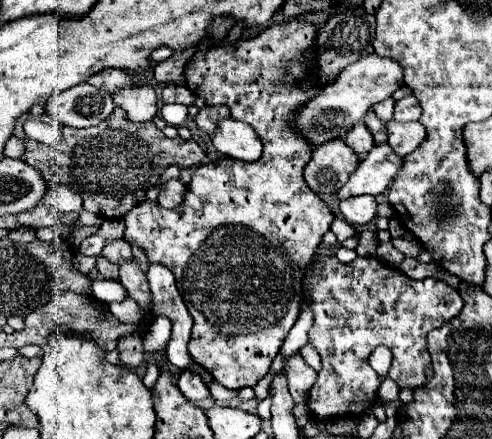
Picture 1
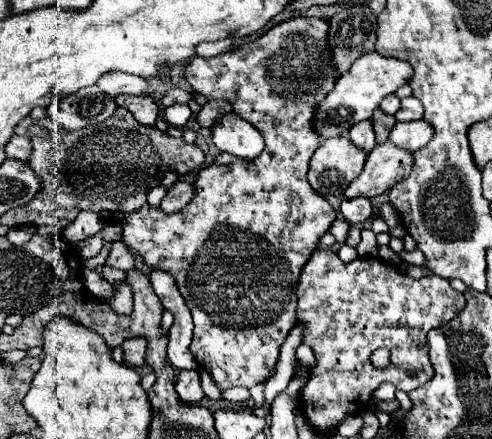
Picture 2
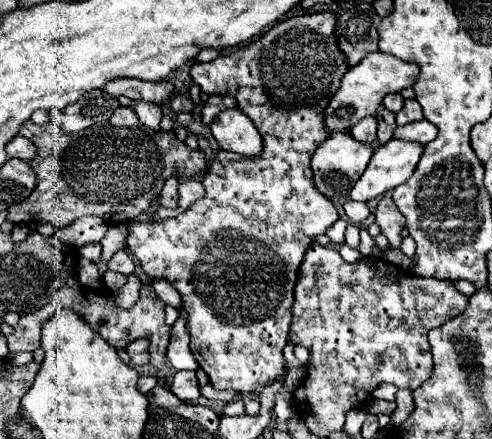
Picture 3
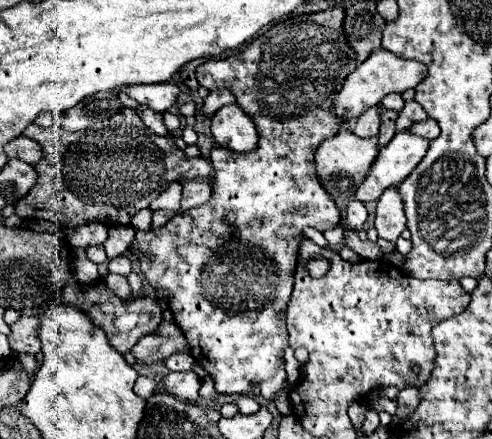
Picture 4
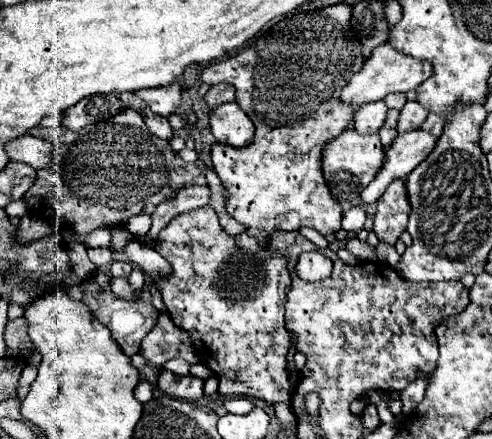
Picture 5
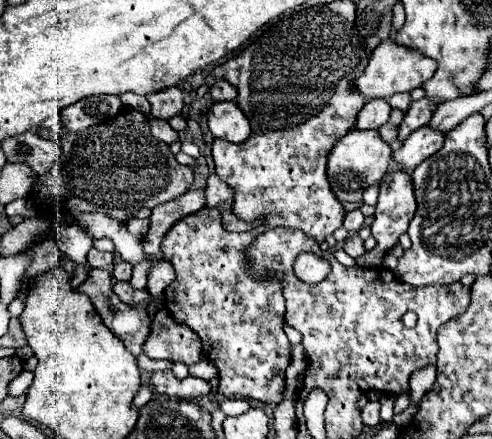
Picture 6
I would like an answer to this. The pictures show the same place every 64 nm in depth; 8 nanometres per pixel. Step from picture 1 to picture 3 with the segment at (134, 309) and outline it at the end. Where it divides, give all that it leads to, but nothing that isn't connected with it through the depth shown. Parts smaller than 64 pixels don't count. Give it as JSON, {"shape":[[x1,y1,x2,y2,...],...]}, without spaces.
{"shape":[[130,274,128,276,128,282,124,284,124,288,118,290,118,294,116,294,116,304,122,306,122,308,130,308,138,300,140,288,142,288,140,278,136,274]]}

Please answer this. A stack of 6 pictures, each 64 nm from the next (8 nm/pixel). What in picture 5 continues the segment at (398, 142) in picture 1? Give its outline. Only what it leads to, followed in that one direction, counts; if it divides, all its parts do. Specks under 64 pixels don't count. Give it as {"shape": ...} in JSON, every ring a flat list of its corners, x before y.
{"shape":[[430,112,428,118,424,120,422,128,434,136,440,136,440,132,444,130,444,124,446,124,446,116,436,116,436,112]]}

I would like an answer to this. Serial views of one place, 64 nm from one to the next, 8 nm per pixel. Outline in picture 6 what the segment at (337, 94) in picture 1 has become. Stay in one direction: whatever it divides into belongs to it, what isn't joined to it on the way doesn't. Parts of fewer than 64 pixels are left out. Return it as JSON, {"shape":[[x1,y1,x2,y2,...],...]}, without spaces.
{"shape":[[392,38,384,40,384,44,378,44,378,48,372,52,370,62,364,70,364,74,356,80,356,88,360,94,370,98,390,98,398,92,412,92,414,88,422,86,426,80,430,80,436,72,436,62,432,58,426,58,424,54,416,52,414,48,404,48,396,44]]}

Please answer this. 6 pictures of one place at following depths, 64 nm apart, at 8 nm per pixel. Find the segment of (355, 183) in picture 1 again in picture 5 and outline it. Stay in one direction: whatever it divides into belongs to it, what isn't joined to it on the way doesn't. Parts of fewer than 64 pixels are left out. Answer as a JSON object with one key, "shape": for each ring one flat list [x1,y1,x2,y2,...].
{"shape":[[420,128,398,136,398,138,392,142,392,146,386,148,384,166,382,166,382,170,376,174,376,180,372,180,372,182,362,190,362,194,360,194,362,202,364,202,364,204,374,204,374,202,384,194,386,186,388,186,392,180,396,180,396,178,406,178,406,176,428,156,428,152,432,152,432,148,436,148,436,140,438,140,436,136,432,136,430,132,424,132,424,130,420,130]]}

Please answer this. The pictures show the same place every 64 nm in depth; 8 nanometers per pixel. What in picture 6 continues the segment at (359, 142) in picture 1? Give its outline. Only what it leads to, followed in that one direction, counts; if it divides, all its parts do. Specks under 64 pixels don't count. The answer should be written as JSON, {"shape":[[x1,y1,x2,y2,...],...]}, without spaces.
{"shape":[[380,98,368,100,368,102,364,104,364,108,360,110,360,114,358,114,358,124,356,124,356,128,360,128,360,130,380,128,380,126,388,120,390,112,392,112,392,106,388,104,386,98,384,98,384,100,380,100]]}

